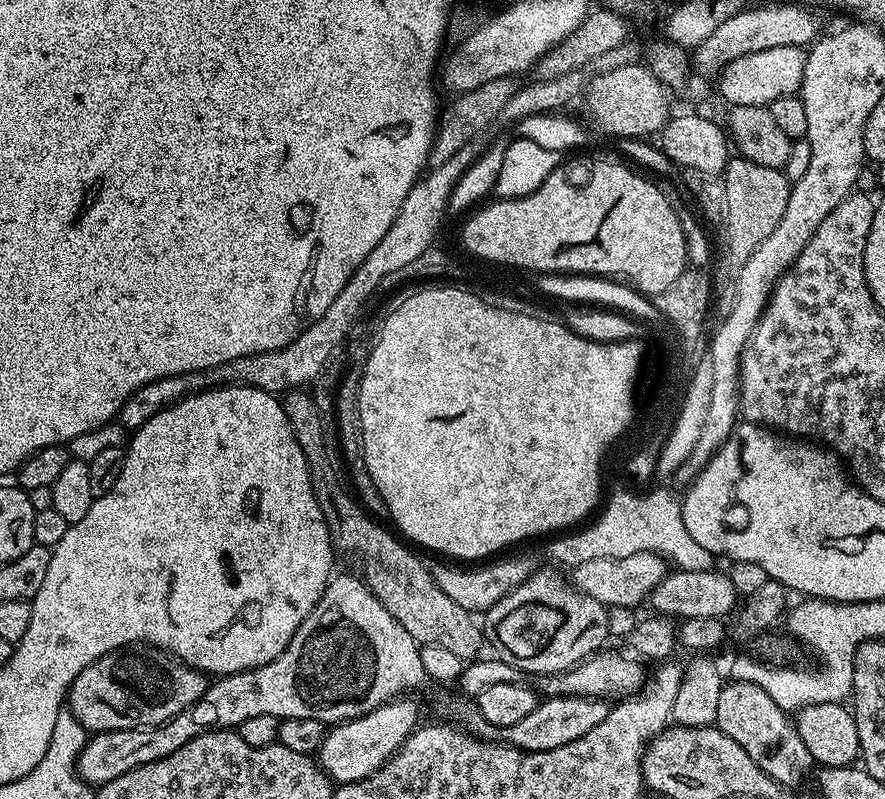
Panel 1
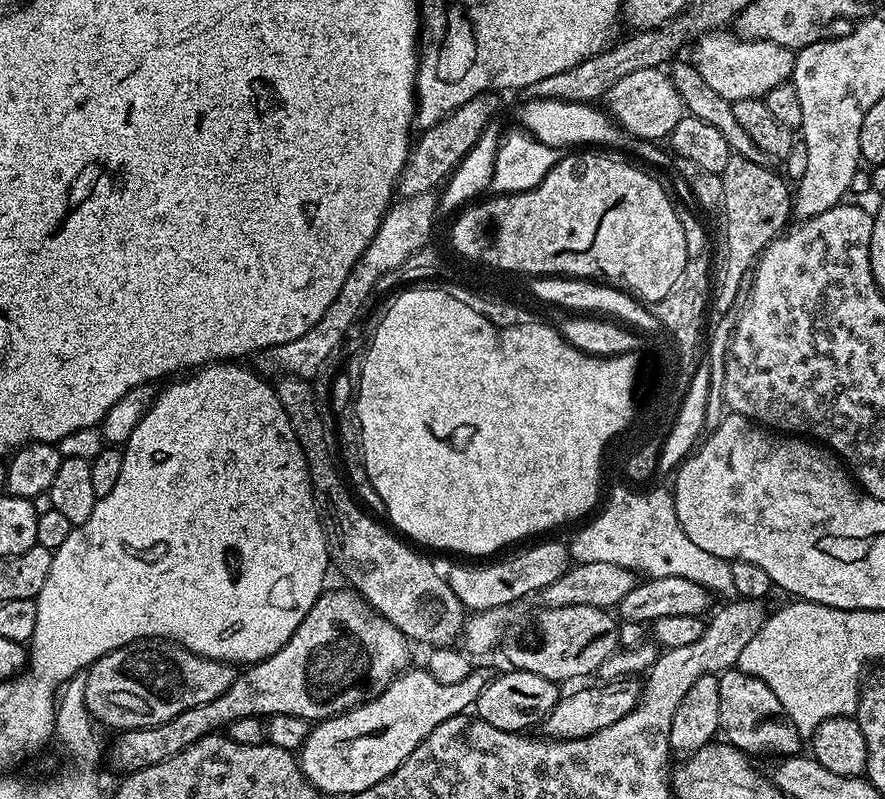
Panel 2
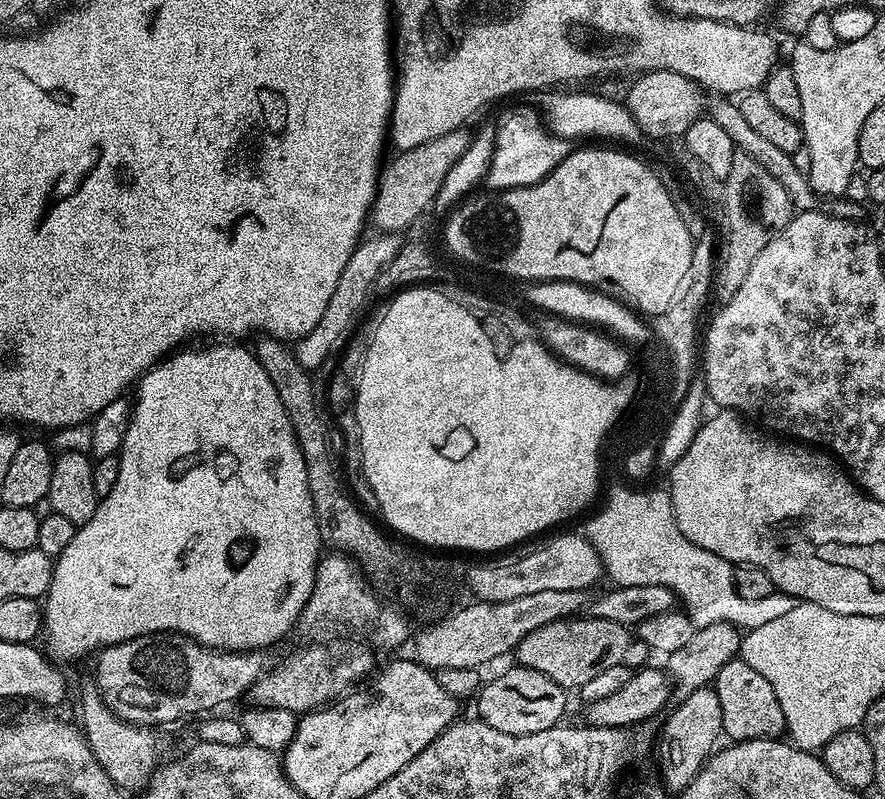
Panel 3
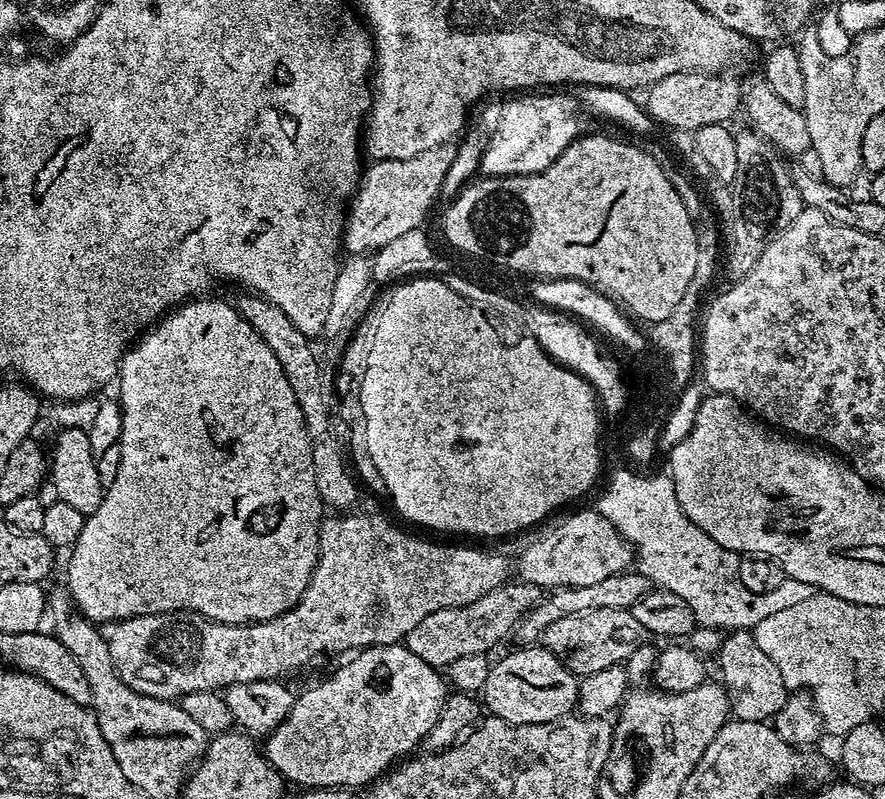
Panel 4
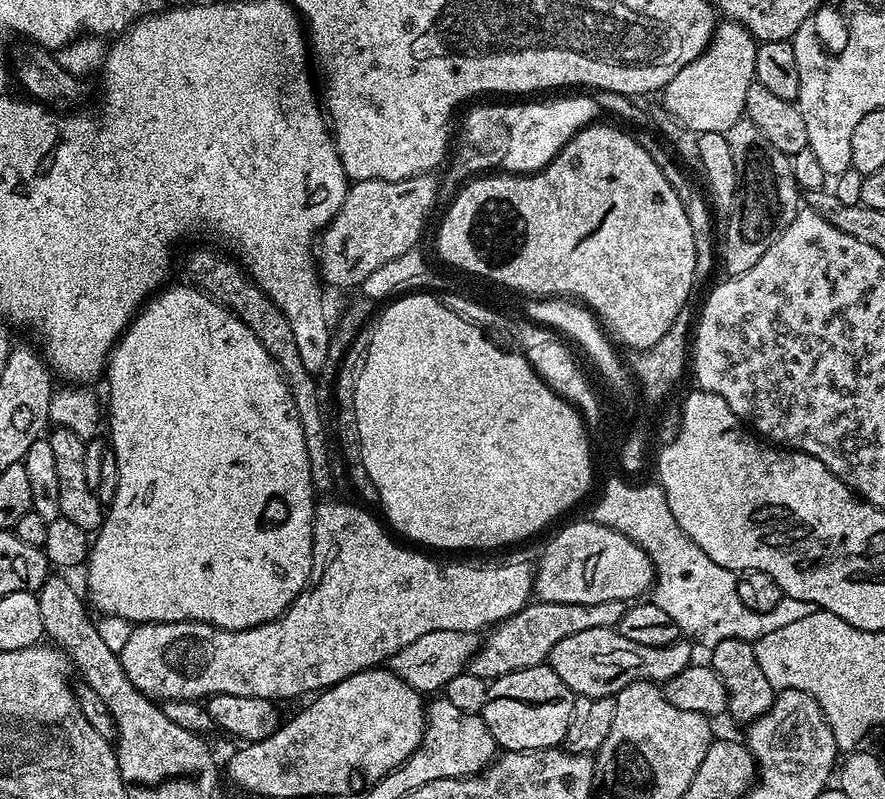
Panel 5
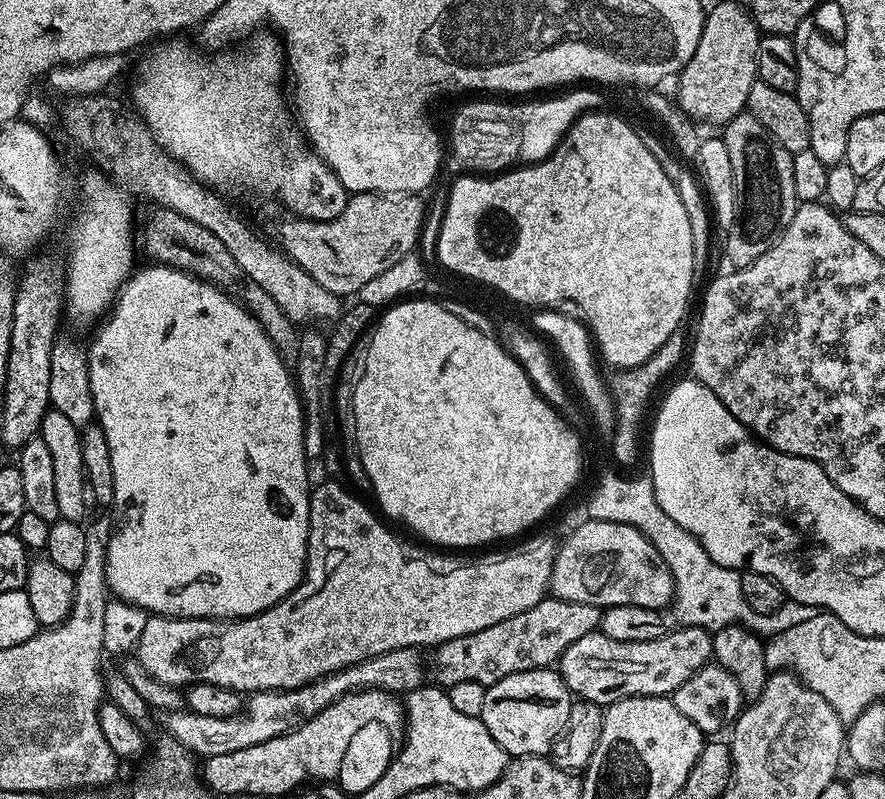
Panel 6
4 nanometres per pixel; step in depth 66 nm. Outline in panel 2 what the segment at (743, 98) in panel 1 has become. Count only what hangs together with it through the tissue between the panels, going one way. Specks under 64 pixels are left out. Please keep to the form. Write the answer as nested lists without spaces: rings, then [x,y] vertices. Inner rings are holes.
[[[713,30],[704,33],[695,41],[691,63],[695,64],[698,74],[706,78],[706,82],[714,89],[714,94],[722,94],[727,100],[741,100],[742,98],[761,99],[774,86],[782,86],[792,79],[792,71],[796,65],[796,52],[786,46],[778,46],[778,42],[765,40],[741,40],[739,36],[728,30]]]

